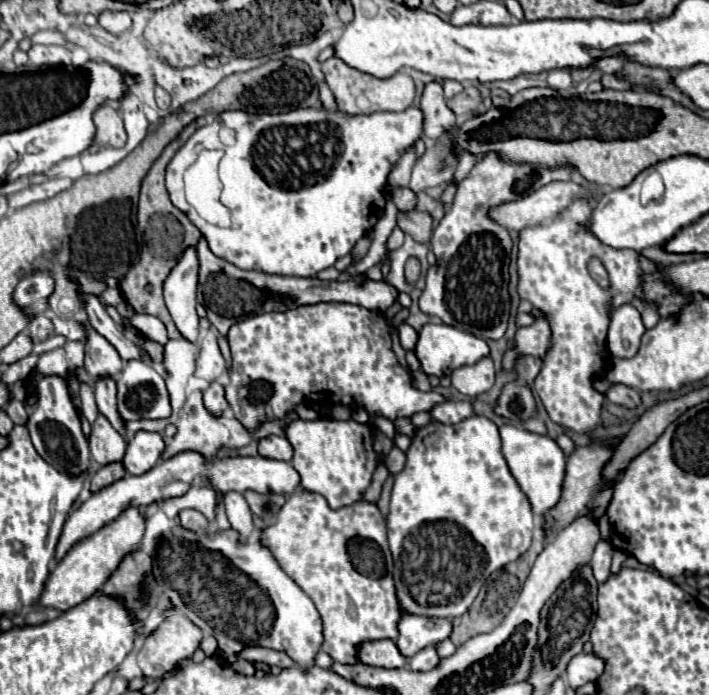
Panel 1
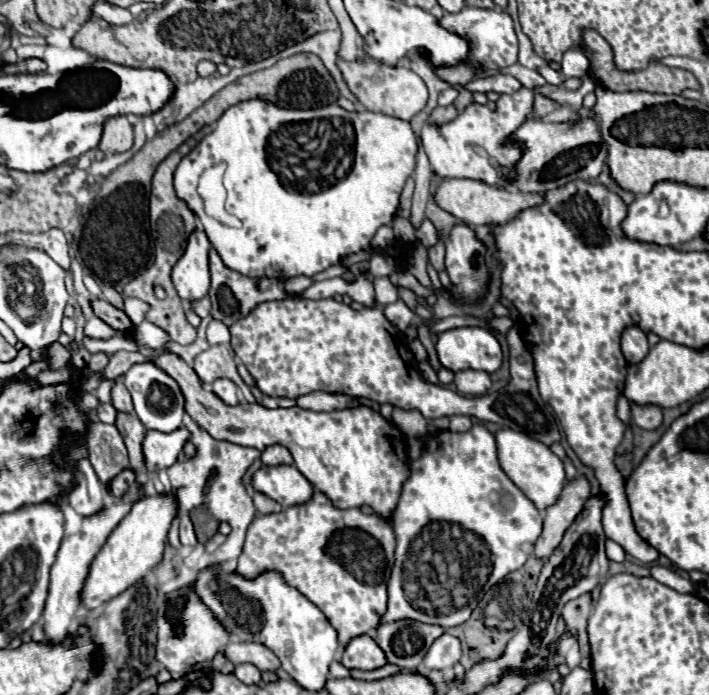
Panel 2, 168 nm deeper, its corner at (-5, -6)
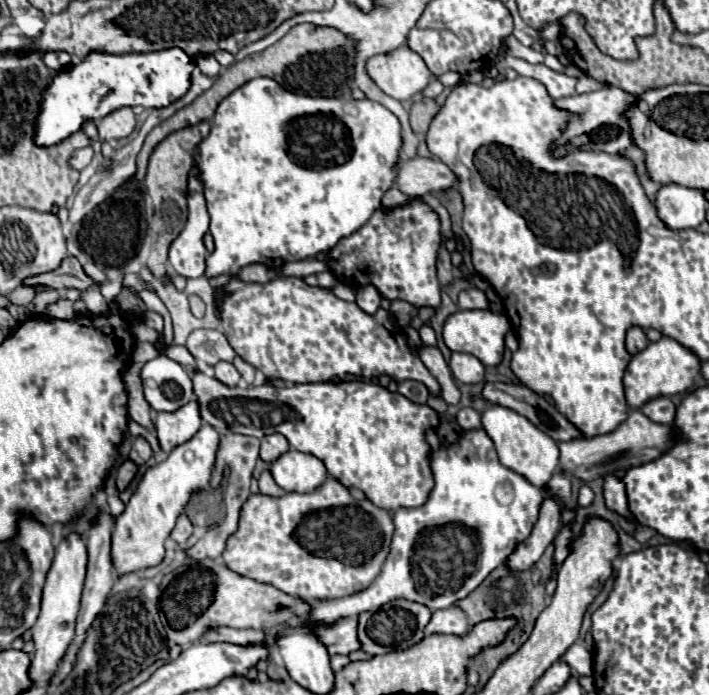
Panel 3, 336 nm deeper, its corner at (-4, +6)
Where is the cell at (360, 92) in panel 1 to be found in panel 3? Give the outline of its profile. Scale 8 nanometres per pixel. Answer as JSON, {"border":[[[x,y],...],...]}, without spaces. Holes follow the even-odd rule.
{"border":[[[407,44],[395,48],[393,52],[373,56],[367,62],[367,72],[385,94],[401,102],[421,92],[433,78],[423,58]]]}

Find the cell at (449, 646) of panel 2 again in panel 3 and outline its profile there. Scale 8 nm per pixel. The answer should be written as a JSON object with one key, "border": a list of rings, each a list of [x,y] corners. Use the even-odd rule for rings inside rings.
{"border":[[[453,604],[451,608],[443,608],[443,610],[435,610],[431,614],[431,620],[425,628],[425,634],[457,634],[463,636],[469,632],[469,622],[467,622],[467,614]]]}

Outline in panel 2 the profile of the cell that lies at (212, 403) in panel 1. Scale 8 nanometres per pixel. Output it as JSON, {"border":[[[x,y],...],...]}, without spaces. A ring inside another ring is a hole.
{"border":[[[220,378],[214,382],[214,390],[216,396],[220,400],[224,400],[226,404],[238,404],[238,398],[236,398],[236,384],[232,380],[226,380],[226,378]]]}

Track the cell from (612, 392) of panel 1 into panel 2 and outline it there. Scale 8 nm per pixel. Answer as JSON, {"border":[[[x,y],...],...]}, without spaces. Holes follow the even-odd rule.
{"border":[[[630,404],[630,412],[632,412],[632,420],[646,430],[654,430],[662,424],[662,408],[660,406],[652,406],[652,404]]]}

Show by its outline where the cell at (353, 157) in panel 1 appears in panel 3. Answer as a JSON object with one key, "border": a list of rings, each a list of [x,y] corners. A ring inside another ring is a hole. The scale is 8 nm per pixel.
{"border":[[[255,78],[235,92],[231,92],[217,108],[215,114],[215,128],[211,128],[209,136],[199,144],[197,164],[201,170],[201,180],[205,184],[205,198],[207,198],[207,210],[211,216],[211,234],[215,238],[215,250],[207,256],[207,272],[205,278],[215,278],[221,274],[235,274],[247,264],[265,264],[271,270],[279,270],[285,262],[291,260],[305,260],[309,256],[317,256],[321,252],[331,250],[341,238],[353,234],[359,230],[371,214],[381,208],[381,198],[387,192],[389,186],[395,184],[395,164],[399,160],[401,152],[401,124],[395,114],[391,114],[387,108],[383,108],[377,102],[371,100],[345,100],[345,98],[311,98],[293,94],[289,90],[283,90],[275,80],[271,78]]]}

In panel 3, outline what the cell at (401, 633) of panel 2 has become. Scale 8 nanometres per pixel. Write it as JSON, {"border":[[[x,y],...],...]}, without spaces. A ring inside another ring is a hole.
{"border":[[[391,600],[391,604],[383,604],[375,614],[365,614],[361,612],[357,618],[357,636],[361,650],[367,652],[369,656],[377,654],[387,654],[395,650],[405,650],[423,638],[423,630],[427,622],[431,620],[431,610],[423,604],[415,604],[411,600]]]}

